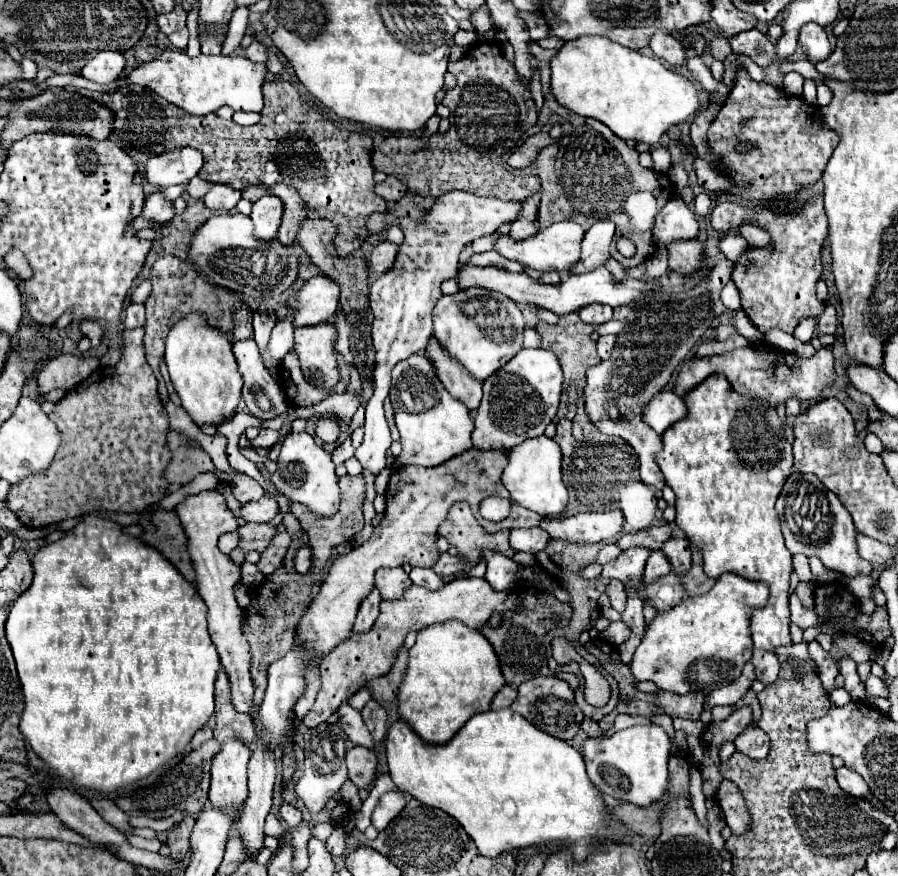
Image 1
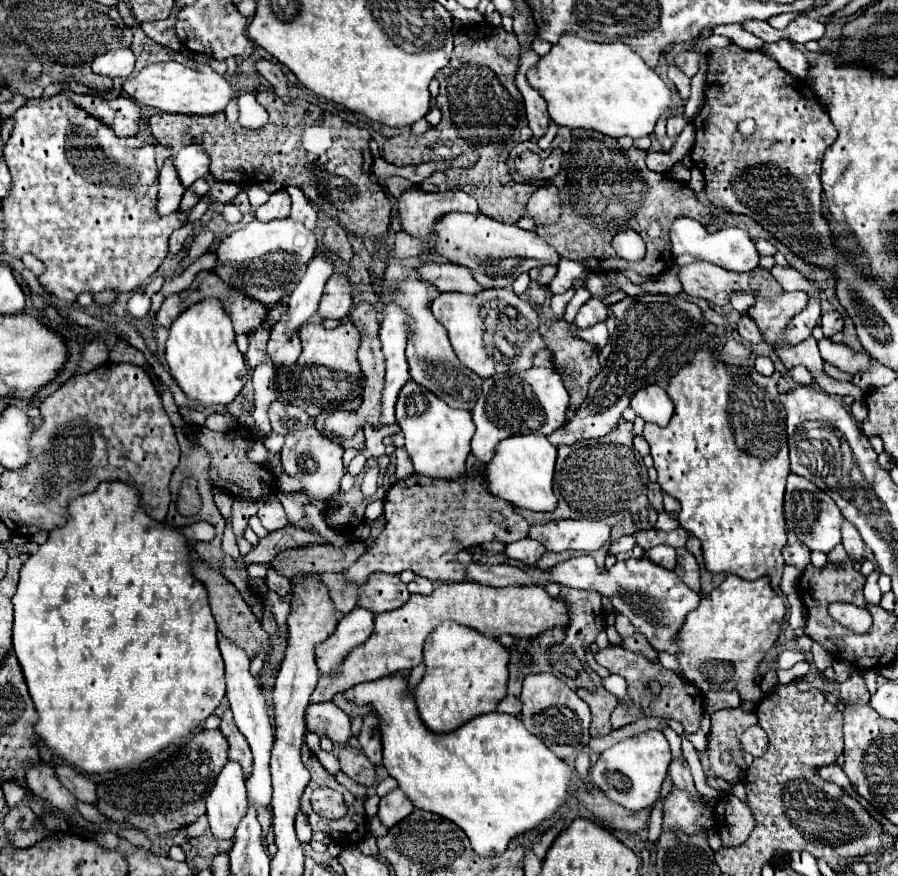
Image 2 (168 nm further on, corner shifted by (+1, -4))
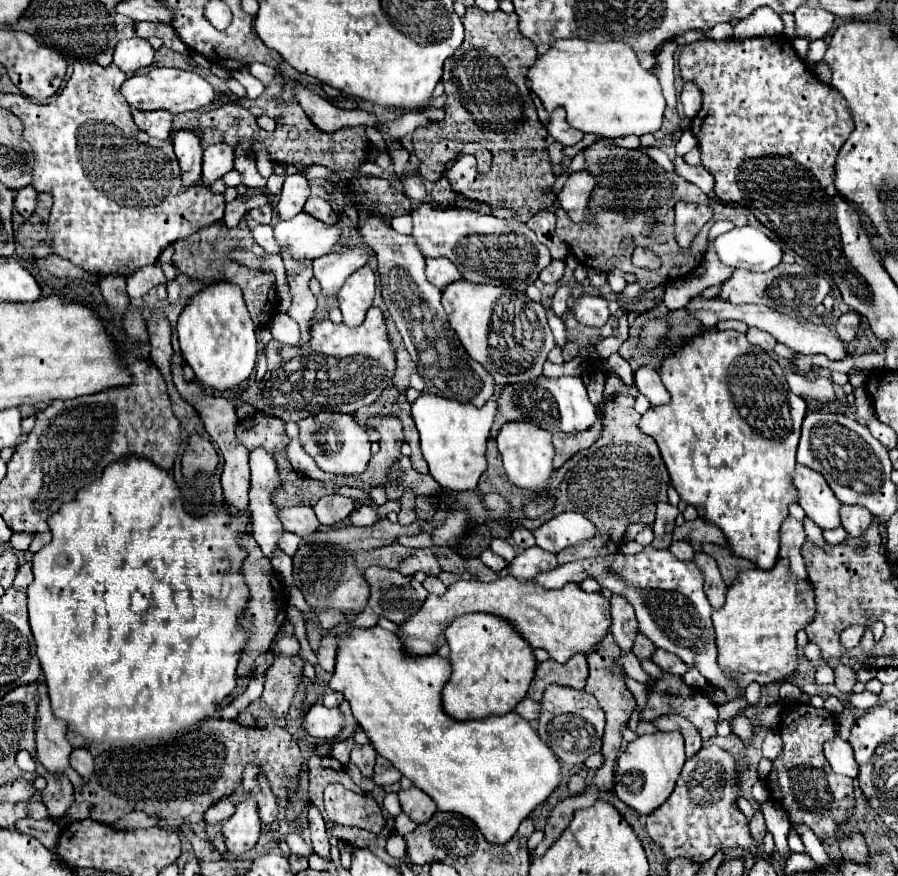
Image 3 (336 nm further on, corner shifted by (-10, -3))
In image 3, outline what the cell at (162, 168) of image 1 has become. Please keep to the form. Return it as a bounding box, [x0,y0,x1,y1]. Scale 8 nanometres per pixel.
[202,143,234,185]

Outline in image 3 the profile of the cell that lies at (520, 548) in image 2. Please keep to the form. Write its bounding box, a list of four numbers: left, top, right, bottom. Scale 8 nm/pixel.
[508,547,558,581]

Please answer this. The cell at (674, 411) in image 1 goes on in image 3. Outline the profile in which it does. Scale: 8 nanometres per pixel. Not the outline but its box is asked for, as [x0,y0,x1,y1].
[634,365,670,405]

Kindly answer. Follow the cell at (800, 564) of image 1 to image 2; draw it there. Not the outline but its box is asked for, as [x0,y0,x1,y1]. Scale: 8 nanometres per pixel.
[783,534,809,572]

